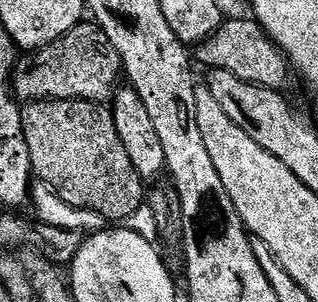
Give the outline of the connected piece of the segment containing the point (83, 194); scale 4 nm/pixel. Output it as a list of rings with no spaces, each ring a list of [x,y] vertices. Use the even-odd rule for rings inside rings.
[[[36,100],[27,103],[21,111],[33,175],[41,183],[52,186],[68,206],[92,210],[108,222],[124,222],[140,210],[147,199],[148,188],[124,151],[124,142],[120,142],[120,134],[116,134],[116,122],[106,104],[93,104],[87,100]]]

